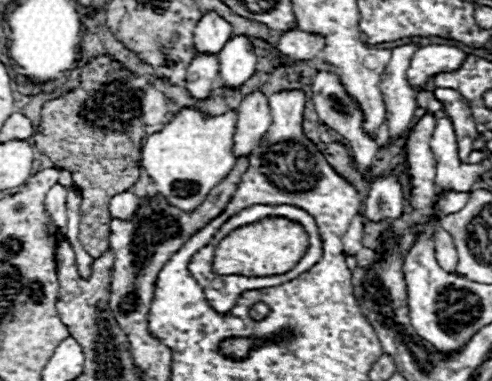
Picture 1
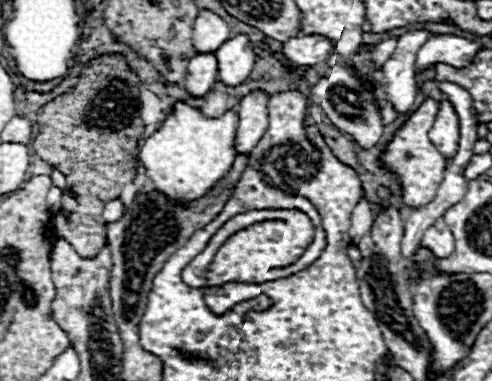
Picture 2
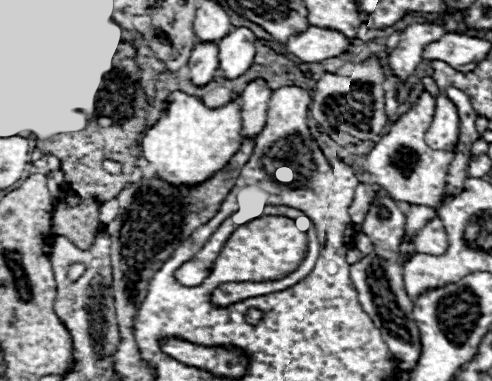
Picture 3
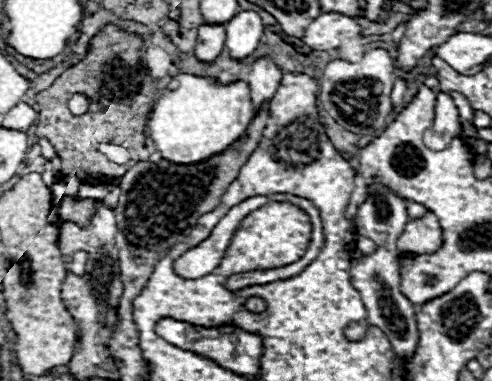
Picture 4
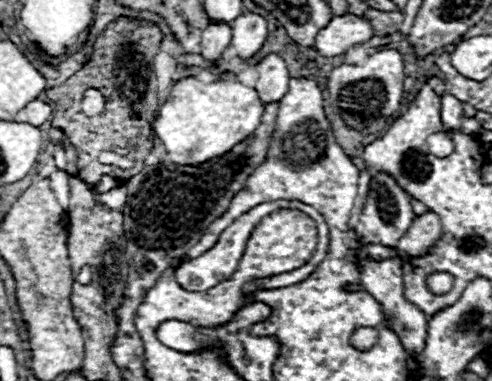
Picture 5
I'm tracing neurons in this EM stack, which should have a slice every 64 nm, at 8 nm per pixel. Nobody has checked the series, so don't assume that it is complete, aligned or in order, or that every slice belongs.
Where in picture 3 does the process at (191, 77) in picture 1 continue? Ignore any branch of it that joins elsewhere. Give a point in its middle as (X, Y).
(204, 65)

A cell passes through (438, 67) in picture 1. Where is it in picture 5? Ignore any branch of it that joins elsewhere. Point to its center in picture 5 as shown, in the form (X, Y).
(475, 58)

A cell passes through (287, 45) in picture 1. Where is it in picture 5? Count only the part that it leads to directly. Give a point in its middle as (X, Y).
(344, 31)

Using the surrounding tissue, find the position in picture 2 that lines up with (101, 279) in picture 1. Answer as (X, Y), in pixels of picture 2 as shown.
(98, 286)

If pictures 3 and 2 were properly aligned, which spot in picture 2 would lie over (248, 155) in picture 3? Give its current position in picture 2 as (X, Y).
(247, 156)

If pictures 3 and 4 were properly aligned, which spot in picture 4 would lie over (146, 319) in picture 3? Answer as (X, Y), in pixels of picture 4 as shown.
(152, 308)

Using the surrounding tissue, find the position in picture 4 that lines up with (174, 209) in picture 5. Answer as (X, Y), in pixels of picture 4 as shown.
(166, 200)

